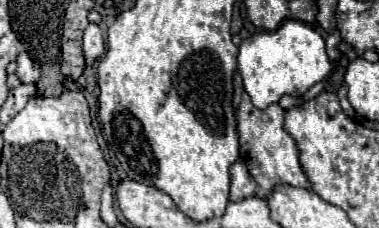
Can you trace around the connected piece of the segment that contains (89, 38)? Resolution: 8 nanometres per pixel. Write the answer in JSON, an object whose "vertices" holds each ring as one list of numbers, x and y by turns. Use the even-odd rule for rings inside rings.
{"vertices":[[88,24,84,30,84,40,82,40,82,54,86,68,90,68,102,54,104,54,104,36,102,36,102,26,98,24]]}

